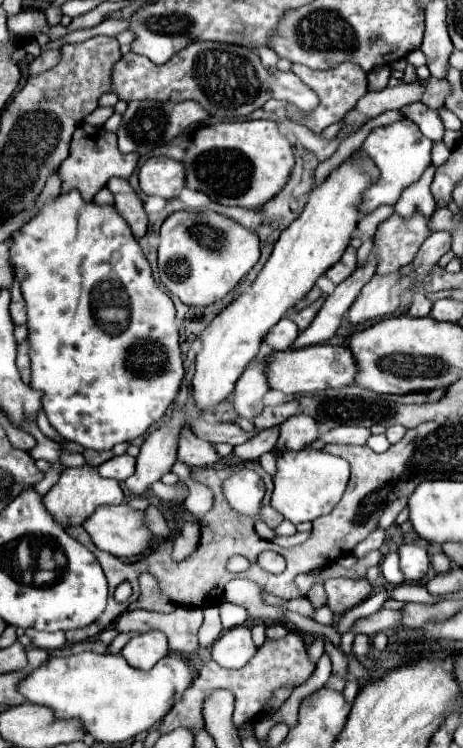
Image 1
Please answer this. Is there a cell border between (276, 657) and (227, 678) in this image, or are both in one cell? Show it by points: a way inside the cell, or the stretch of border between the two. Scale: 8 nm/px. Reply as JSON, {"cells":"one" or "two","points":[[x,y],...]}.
{"cells":"one","points":[[256,683]]}

